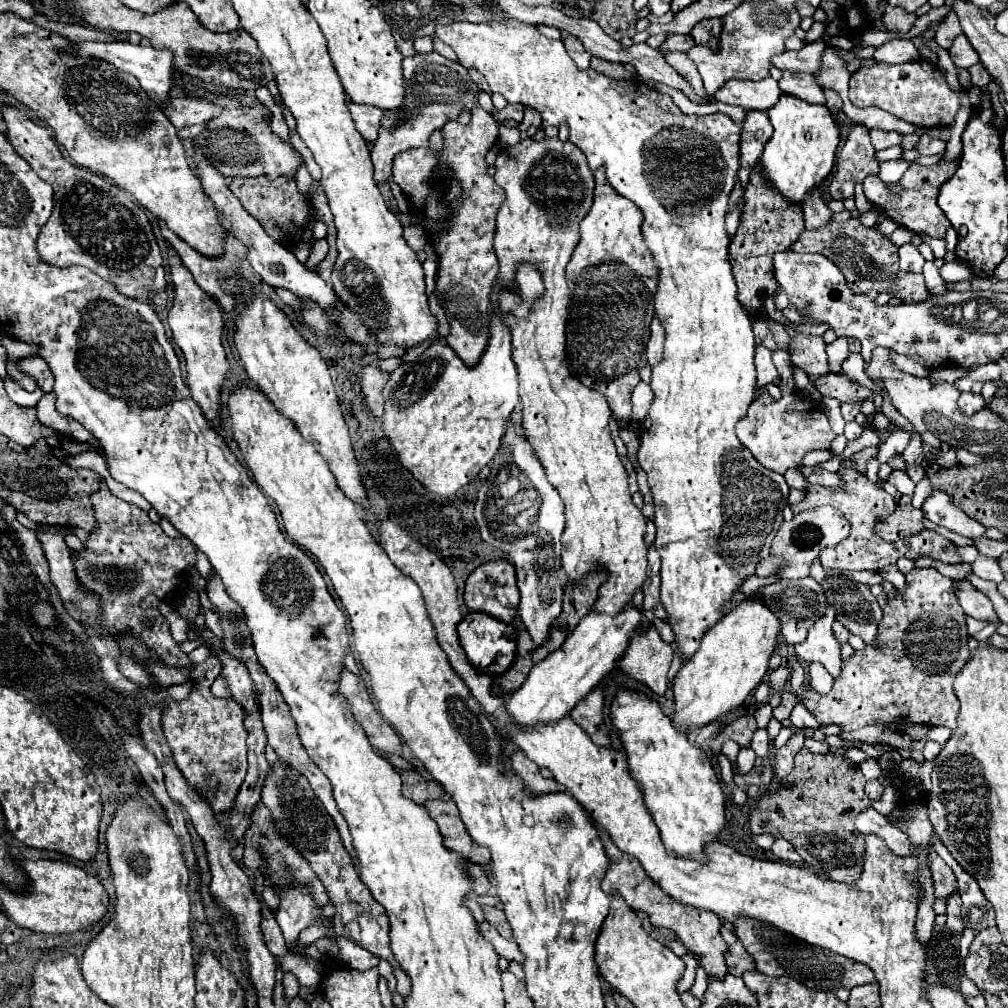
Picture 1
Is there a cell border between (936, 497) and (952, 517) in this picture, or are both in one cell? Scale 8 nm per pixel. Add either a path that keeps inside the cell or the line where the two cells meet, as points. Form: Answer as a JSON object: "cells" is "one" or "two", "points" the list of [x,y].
{"cells":"one","points":[[944,508]]}

